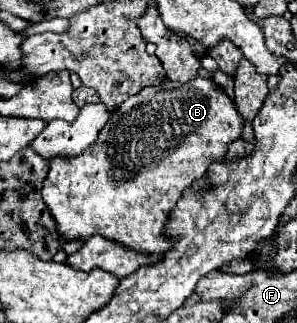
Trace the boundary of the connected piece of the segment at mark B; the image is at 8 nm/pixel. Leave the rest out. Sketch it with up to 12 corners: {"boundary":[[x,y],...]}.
{"boundary":[[166,80],[50,162],[64,242],[164,254],[184,190],[243,118],[214,82]]}

